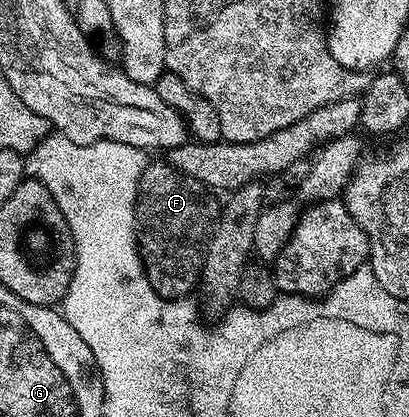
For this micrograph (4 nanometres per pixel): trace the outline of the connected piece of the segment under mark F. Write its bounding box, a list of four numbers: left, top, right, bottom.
[133,162,219,299]

